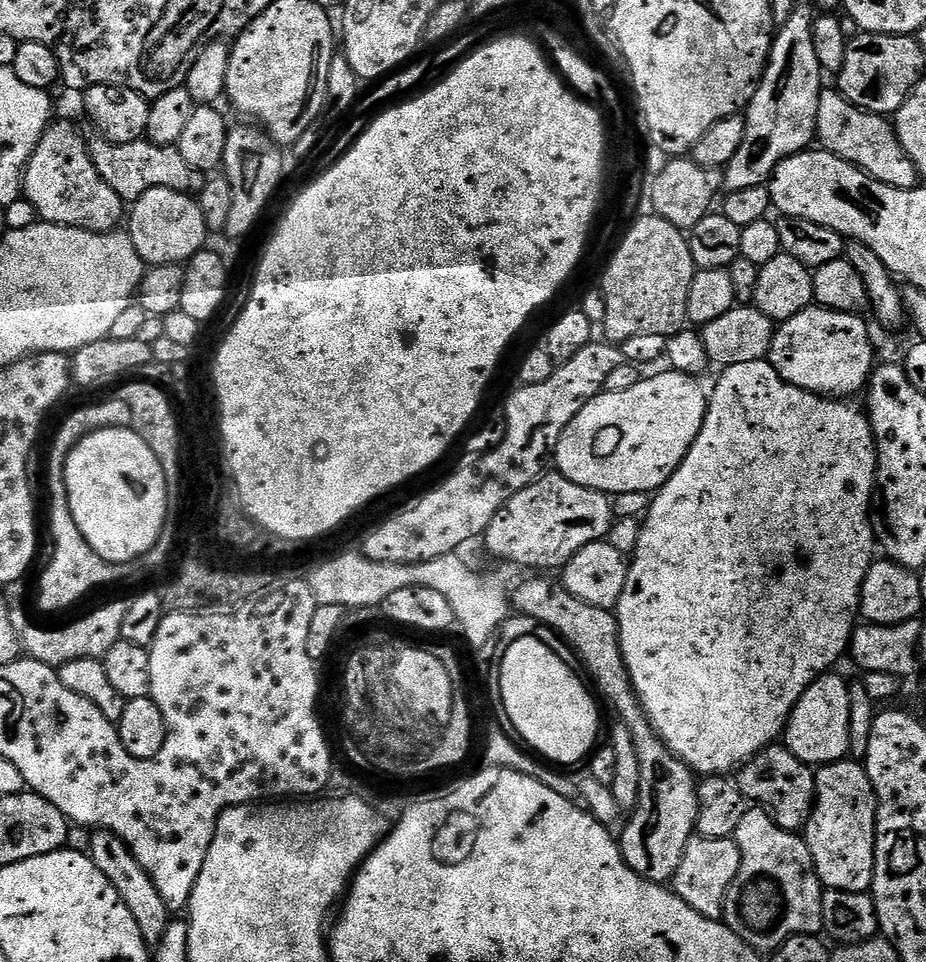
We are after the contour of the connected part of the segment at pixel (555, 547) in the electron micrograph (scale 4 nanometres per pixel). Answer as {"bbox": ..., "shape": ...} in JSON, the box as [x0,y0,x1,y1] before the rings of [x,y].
{"bbox":[482,470,614,574],"shape":[[[552,470],[541,475],[535,484],[526,490],[514,494],[510,502],[506,502],[504,509],[490,522],[490,526],[484,531],[482,543],[488,547],[488,552],[493,556],[493,561],[517,563],[525,570],[531,570],[536,574],[552,574],[552,571],[563,569],[564,565],[578,554],[586,546],[605,539],[611,533],[614,523],[614,504],[605,493],[595,492],[586,486],[578,486],[570,482],[559,472]]]}

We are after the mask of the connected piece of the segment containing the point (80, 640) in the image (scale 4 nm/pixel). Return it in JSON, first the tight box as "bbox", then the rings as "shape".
{"bbox":[18,604,129,669],"shape":[[[104,604],[101,608],[93,610],[89,616],[68,624],[65,628],[39,628],[36,624],[21,623],[18,628],[18,639],[23,651],[31,659],[49,664],[52,668],[59,669],[68,662],[75,660],[98,660],[121,639],[123,619],[126,618],[129,605]]]}

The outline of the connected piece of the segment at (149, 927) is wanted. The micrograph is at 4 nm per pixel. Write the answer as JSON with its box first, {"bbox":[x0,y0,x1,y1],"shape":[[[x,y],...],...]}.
{"bbox":[90,830,170,946],"shape":[[[99,830],[92,832],[92,850],[90,853],[94,866],[106,874],[106,882],[118,890],[122,902],[126,902],[126,910],[134,914],[134,922],[138,922],[138,930],[142,930],[142,938],[149,946],[155,946],[162,942],[170,923],[170,913],[166,902],[162,902],[162,894],[158,894],[156,887],[150,882],[146,870],[138,866],[134,854],[122,841],[110,834]]]}

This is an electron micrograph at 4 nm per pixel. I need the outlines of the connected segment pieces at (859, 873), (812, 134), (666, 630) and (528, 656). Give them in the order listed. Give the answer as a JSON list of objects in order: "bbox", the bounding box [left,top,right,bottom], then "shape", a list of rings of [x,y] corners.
[{"bbox":[802,758,876,893],"shape":[[[845,758],[825,764],[816,772],[816,803],[802,835],[812,855],[812,866],[825,889],[862,893],[871,889],[876,865],[876,791],[872,789],[868,771],[861,761]]]},{"bbox":[722,3,822,192],"shape":[[[800,3],[793,9],[790,18],[782,24],[775,33],[772,48],[768,51],[768,60],[764,63],[764,73],[746,105],[744,117],[744,133],[742,146],[738,146],[738,154],[730,158],[730,162],[722,169],[722,184],[728,192],[745,189],[746,186],[767,184],[772,179],[772,171],[787,156],[795,152],[803,152],[809,147],[811,140],[817,139],[816,123],[818,122],[818,102],[822,85],[820,76],[822,69],[818,62],[818,54],[814,50],[812,22],[814,12]]]},{"bbox":[614,359,878,778],"shape":[[[767,359],[729,364],[721,372],[724,373],[721,374],[720,381],[716,384],[716,389],[711,389],[708,397],[708,413],[694,446],[690,446],[686,458],[678,466],[675,474],[660,487],[659,492],[651,497],[648,511],[643,517],[640,526],[640,537],[636,543],[636,550],[630,556],[624,593],[619,604],[614,609],[614,615],[620,627],[620,649],[622,650],[624,665],[632,679],[632,689],[636,691],[636,696],[640,699],[640,705],[644,708],[645,716],[652,724],[654,731],[660,735],[660,741],[674,753],[677,760],[682,761],[686,767],[692,769],[693,773],[699,774],[704,778],[709,776],[728,776],[735,773],[743,768],[748,761],[755,759],[764,749],[773,747],[783,737],[784,729],[788,726],[788,719],[791,718],[794,706],[800,701],[802,694],[806,694],[806,690],[819,676],[831,673],[835,669],[832,667],[843,656],[845,659],[852,642],[852,632],[858,626],[862,586],[866,582],[866,574],[870,570],[870,566],[878,556],[878,541],[873,524],[874,511],[872,512],[872,496],[874,500],[874,493],[877,491],[876,439],[872,433],[872,424],[868,421],[867,411],[860,409],[859,412],[852,405],[852,402],[847,399],[816,396],[813,392],[807,392],[790,382],[786,382],[780,377],[778,370],[774,370],[774,366]]]},{"bbox":[499,634,600,764],"shape":[[[536,634],[516,638],[499,668],[502,702],[513,722],[515,735],[520,735],[533,748],[528,747],[533,753],[541,752],[556,764],[587,761],[598,744],[600,712],[596,709],[597,697],[592,697],[588,693],[589,685],[580,681],[581,673],[562,662]]]}]

